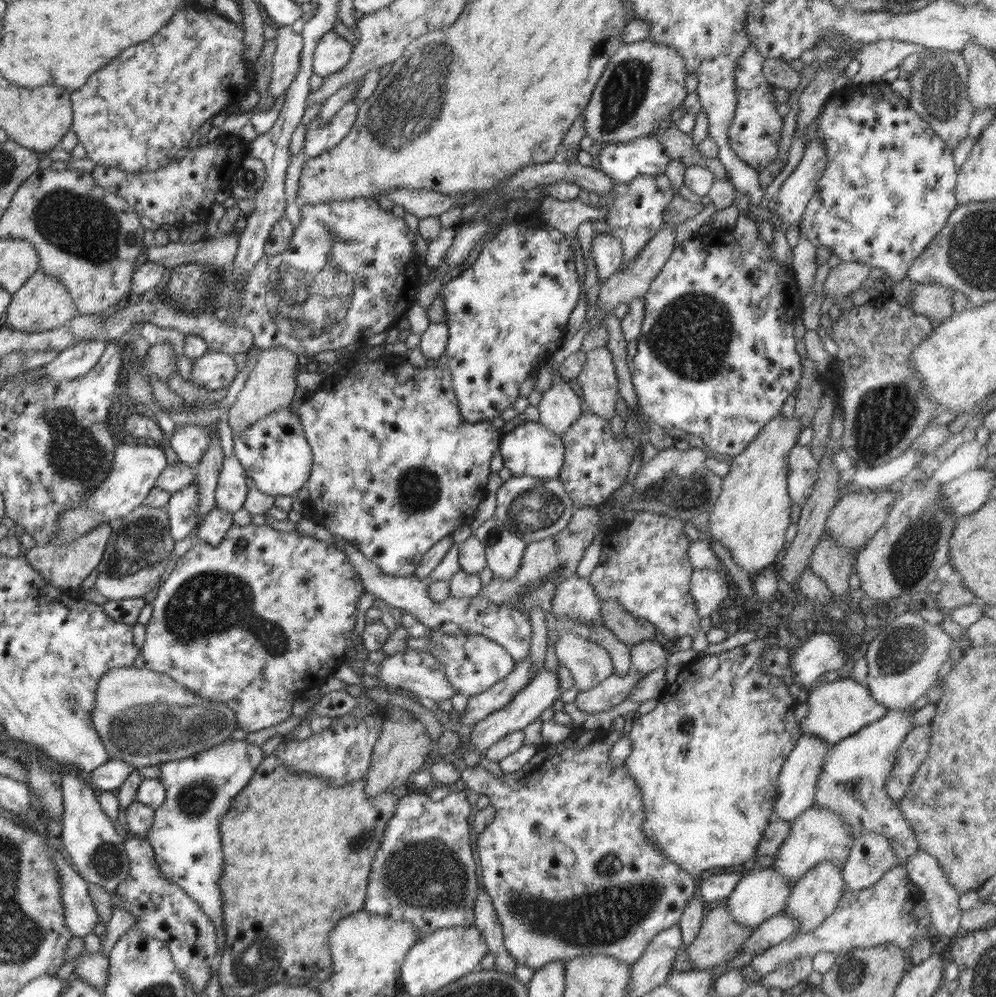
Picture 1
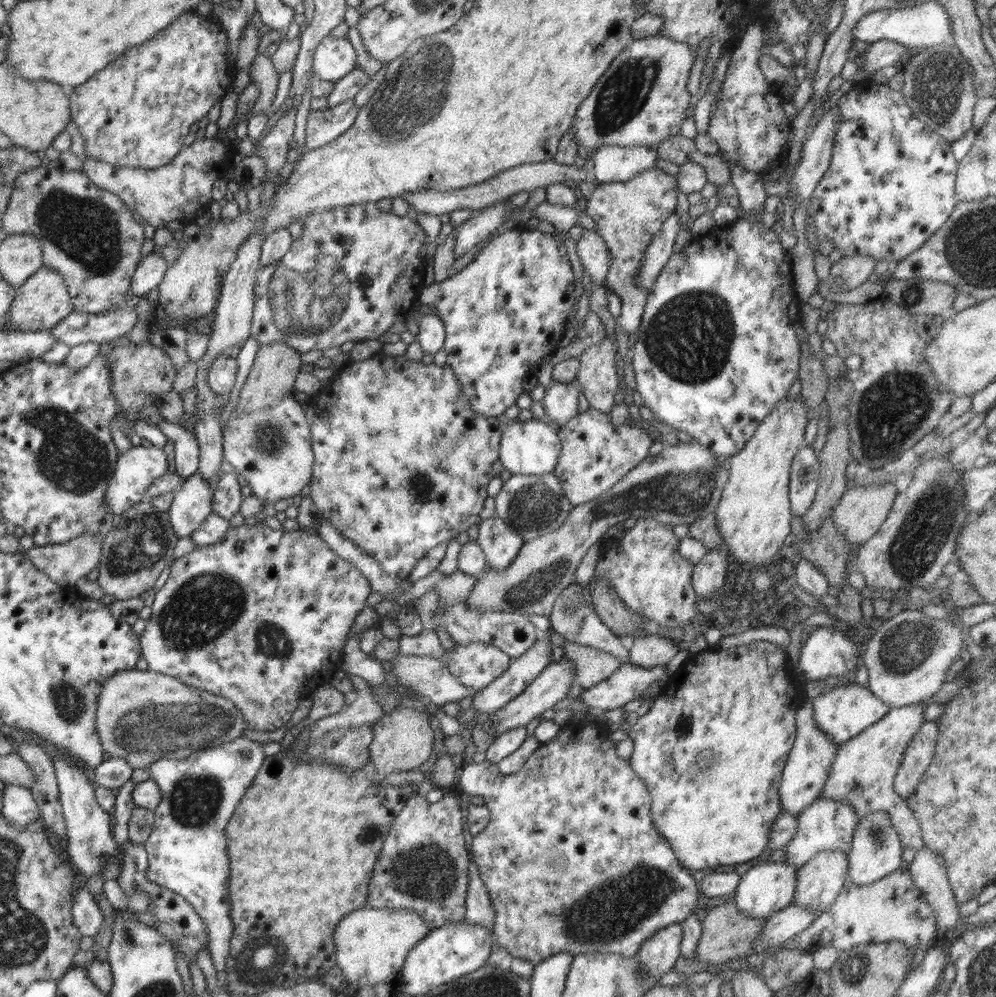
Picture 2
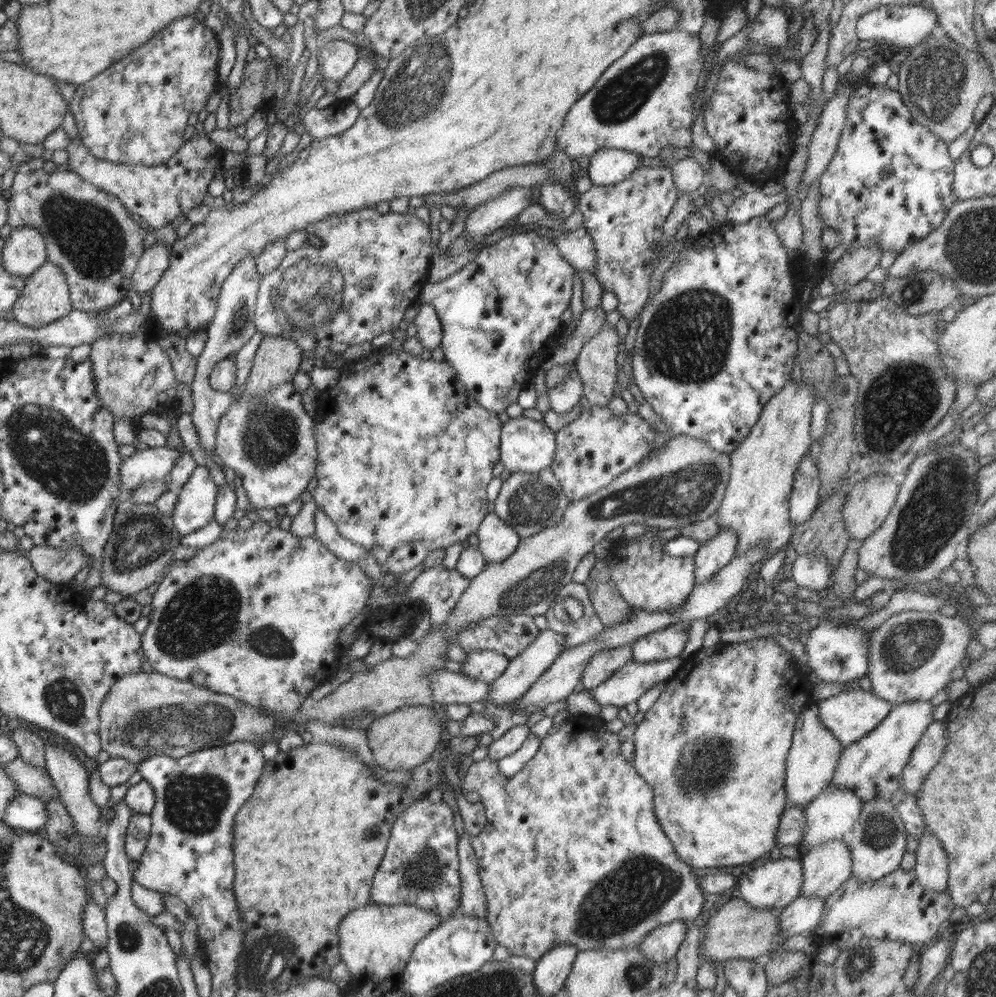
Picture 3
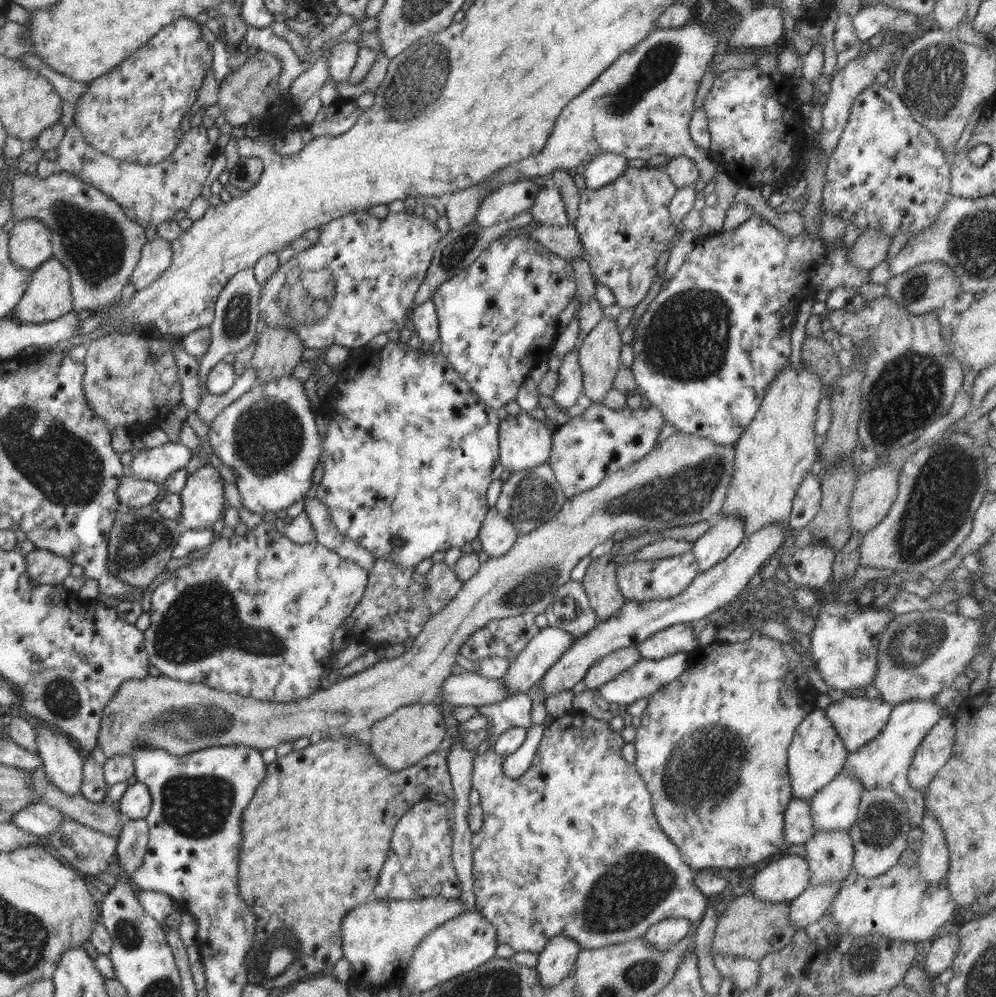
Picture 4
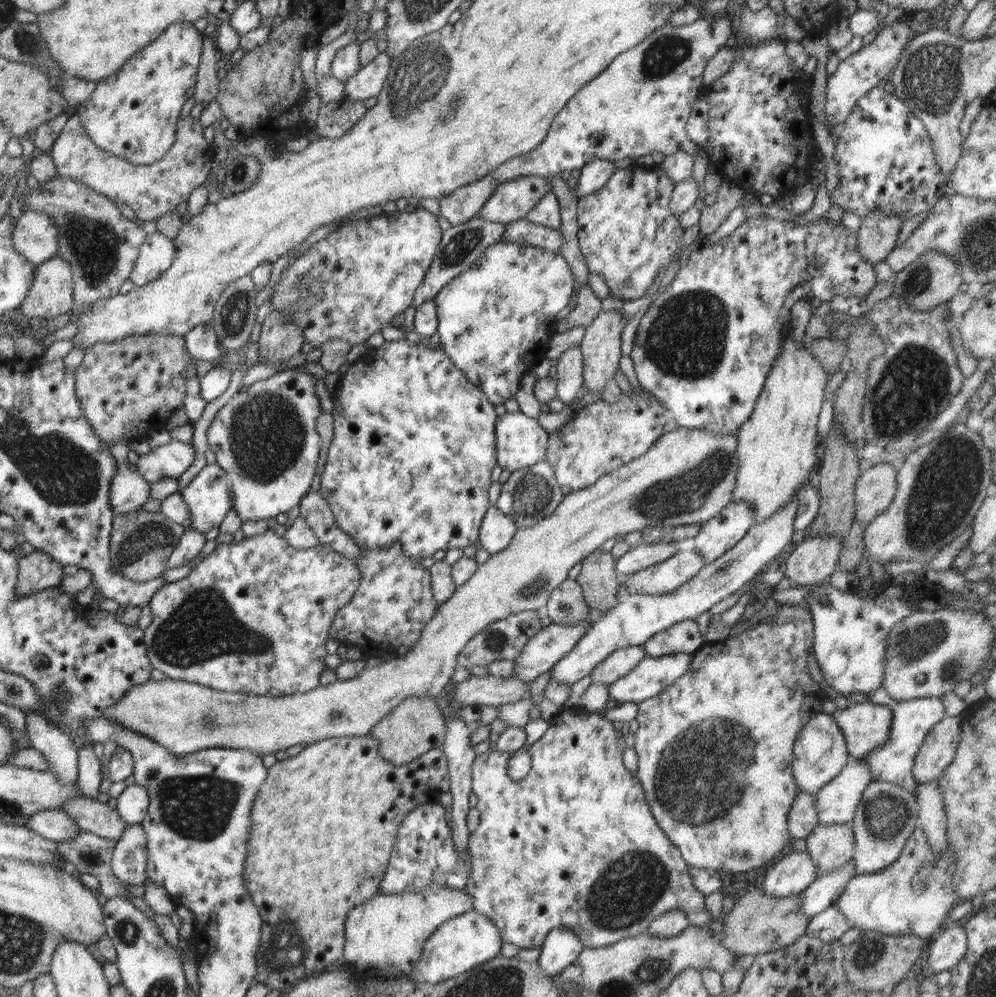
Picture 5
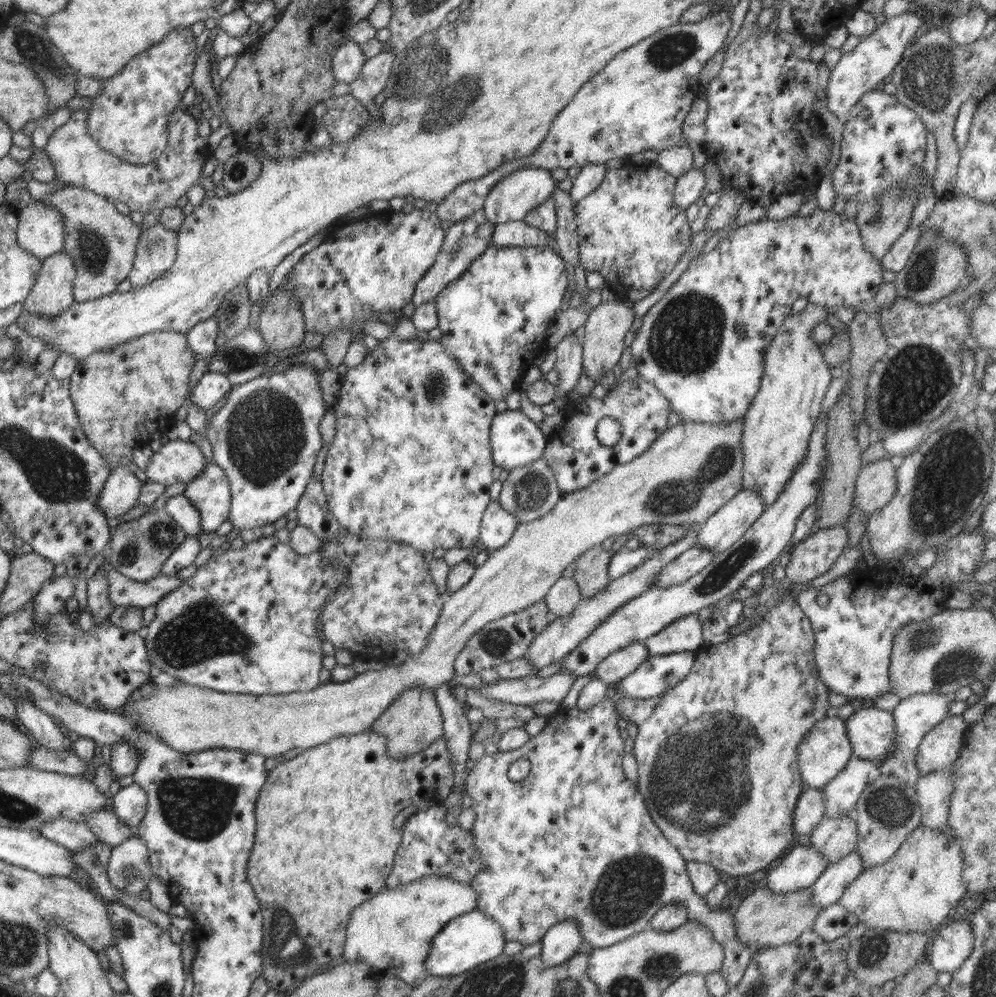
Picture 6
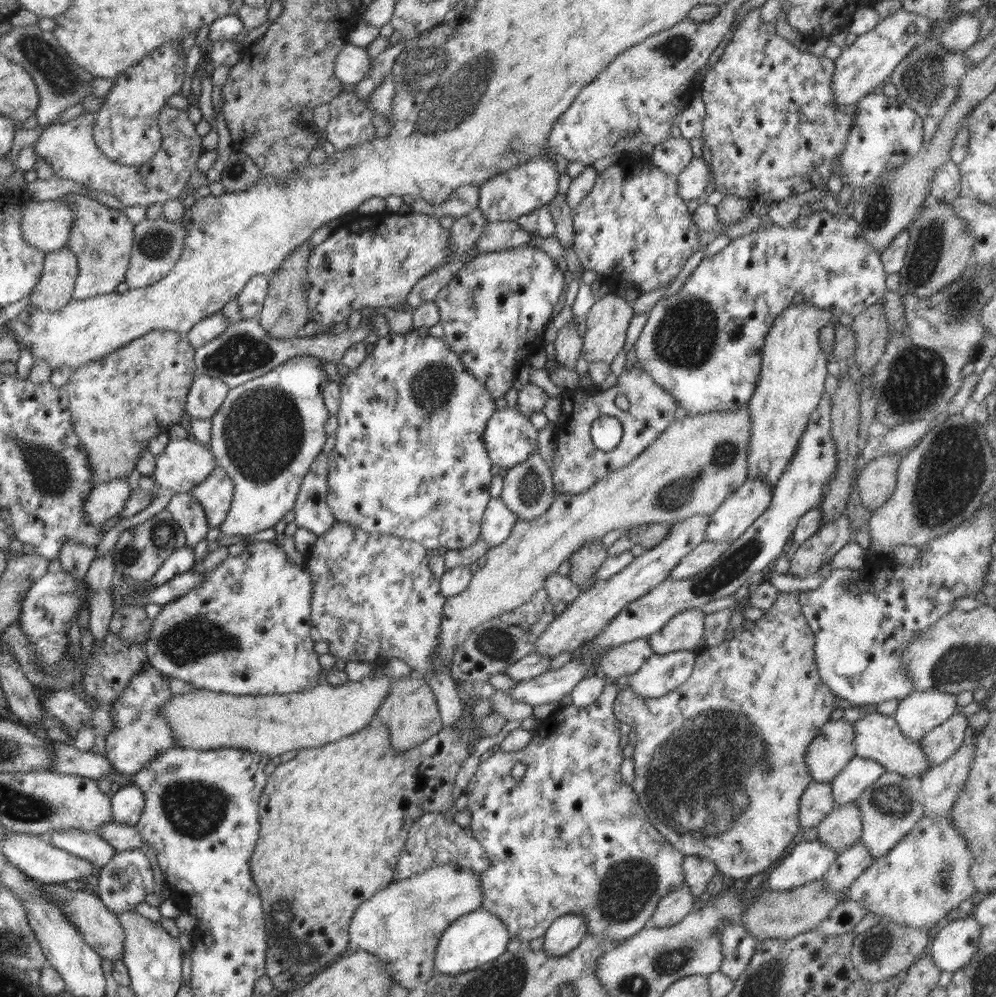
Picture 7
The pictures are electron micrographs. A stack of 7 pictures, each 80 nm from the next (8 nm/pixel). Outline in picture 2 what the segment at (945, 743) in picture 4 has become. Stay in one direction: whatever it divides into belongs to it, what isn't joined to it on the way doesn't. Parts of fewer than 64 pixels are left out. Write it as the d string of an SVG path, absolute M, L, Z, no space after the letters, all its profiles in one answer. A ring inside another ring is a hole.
M926 721L906 747L901 768L893 782L893 789L903 799L916 791L921 776L934 756L937 734L936 722Z

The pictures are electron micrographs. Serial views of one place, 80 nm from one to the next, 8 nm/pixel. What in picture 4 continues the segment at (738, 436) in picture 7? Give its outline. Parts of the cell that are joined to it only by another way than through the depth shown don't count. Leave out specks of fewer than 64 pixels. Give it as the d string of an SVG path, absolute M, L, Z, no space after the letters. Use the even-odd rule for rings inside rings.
M676 431L673 436L666 438L663 442L657 443L655 448L652 448L651 452L648 452L647 456L644 458L629 464L627 467L624 467L622 470L615 472L614 474L604 477L602 482L599 482L594 488L590 490L581 492L580 494L575 494L572 498L566 498L563 504L563 508L560 508L560 512L556 514L556 518L550 521L549 523L542 524L542 526L536 528L535 531L527 533L517 533L517 539L514 543L514 546L506 552L505 555L499 557L489 557L487 561L482 563L479 566L477 574L474 574L472 578L463 582L462 588L454 595L450 604L446 605L441 611L434 613L429 618L428 622L425 623L424 628L420 631L420 634L415 638L410 650L398 656L398 658L392 658L388 660L384 658L382 661L378 661L374 666L368 667L363 671L360 671L350 677L338 679L332 683L332 685L326 689L318 688L310 696L307 696L303 699L291 700L290 702L268 702L261 700L256 700L247 696L238 695L236 693L229 693L224 691L218 691L216 689L210 688L205 684L198 683L186 683L181 680L174 680L168 678L164 675L145 676L142 680L125 680L120 688L116 691L116 694L112 697L112 700L106 705L106 708L101 714L102 722L100 723L100 730L97 740L97 745L102 748L107 758L113 757L114 755L130 755L132 756L135 748L140 747L152 747L157 749L165 750L174 756L182 756L190 754L191 752L196 752L205 748L215 747L215 746L224 746L224 745L236 745L243 744L244 746L249 746L252 748L257 748L258 750L266 750L266 748L276 748L278 744L284 744L284 742L293 742L302 738L302 736L308 736L312 739L317 739L323 734L329 734L330 738L339 738L342 736L357 735L358 732L362 730L371 730L371 726L382 720L385 716L392 714L397 708L416 703L433 703L440 700L441 688L443 687L444 681L452 674L452 666L456 662L456 654L460 652L461 646L465 643L465 640L468 640L468 637L476 632L479 628L484 628L491 620L505 619L511 616L518 616L519 614L525 612L533 612L535 615L544 613L545 610L549 607L552 602L555 600L555 590L560 588L563 584L566 584L570 580L570 572L572 569L584 556L588 556L595 546L602 544L602 542L608 540L608 538L619 538L619 536L624 535L626 532L639 533L645 530L655 530L655 529L669 529L678 526L685 526L690 524L695 524L698 522L707 522L712 521L716 517L721 515L722 506L724 504L726 493L730 484L730 481L733 477L734 472L734 450L732 447L728 446L716 446L712 444L708 438L700 438L700 436L692 436L686 434L682 431Z

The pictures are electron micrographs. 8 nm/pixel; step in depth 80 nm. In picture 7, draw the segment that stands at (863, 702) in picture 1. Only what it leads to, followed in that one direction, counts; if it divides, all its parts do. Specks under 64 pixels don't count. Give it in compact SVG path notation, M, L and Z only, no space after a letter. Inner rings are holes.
M873 708L866 709L865 716L854 723L854 742L856 755L872 759L881 764L885 772L895 772L907 780L921 780L929 769L930 762L922 745L904 736L893 716L886 716Z

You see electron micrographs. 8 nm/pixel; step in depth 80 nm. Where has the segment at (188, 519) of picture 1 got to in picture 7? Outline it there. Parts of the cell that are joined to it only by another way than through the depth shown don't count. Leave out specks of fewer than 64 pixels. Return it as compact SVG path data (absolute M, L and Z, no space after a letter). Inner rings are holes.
M216 465L214 470L198 486L192 488L194 498L206 514L210 528L220 527L228 516L233 501L234 485L227 472Z

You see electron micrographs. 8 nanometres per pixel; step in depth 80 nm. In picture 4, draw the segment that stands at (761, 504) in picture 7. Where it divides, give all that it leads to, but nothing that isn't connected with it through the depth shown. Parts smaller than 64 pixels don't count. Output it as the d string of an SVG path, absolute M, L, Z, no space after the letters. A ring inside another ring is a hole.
M719 515L712 520L712 526L698 540L694 541L691 552L696 557L700 571L724 560L745 537L745 528L738 516Z

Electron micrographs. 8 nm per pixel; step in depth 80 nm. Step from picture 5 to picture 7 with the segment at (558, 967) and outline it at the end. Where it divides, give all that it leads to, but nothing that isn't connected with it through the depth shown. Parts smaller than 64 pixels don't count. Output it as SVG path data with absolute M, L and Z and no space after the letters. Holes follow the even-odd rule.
M576 914L557 917L545 932L544 950L559 957L576 948L587 933L586 920Z

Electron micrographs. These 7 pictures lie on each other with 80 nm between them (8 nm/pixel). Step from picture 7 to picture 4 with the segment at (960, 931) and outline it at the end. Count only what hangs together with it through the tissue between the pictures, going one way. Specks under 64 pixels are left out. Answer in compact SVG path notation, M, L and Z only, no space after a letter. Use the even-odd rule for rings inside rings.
M948 934L934 938L931 950L921 959L921 965L926 972L935 977L951 967L954 957L959 951L959 936Z

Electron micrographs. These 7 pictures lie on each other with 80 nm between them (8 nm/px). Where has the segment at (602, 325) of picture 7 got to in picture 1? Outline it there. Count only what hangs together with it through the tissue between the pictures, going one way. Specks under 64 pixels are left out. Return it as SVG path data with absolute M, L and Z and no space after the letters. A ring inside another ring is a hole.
M607 347L595 348L586 353L582 372L577 379L583 390L585 410L610 423L616 414L619 391L615 366Z

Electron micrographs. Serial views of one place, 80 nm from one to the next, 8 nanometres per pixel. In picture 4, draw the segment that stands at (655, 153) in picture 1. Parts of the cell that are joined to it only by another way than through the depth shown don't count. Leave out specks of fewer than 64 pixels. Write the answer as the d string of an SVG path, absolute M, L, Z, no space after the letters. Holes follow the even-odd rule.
M613 152L600 153L585 165L584 180L588 188L596 189L616 181L628 170L628 158Z

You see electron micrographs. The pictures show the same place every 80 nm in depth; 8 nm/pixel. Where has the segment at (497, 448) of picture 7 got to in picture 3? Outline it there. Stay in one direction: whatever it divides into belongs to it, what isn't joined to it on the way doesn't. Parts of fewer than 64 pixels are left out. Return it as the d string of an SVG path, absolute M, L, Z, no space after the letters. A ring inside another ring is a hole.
M510 418L501 425L500 459L510 473L535 473L550 468L556 454L555 432L545 422L530 418Z

